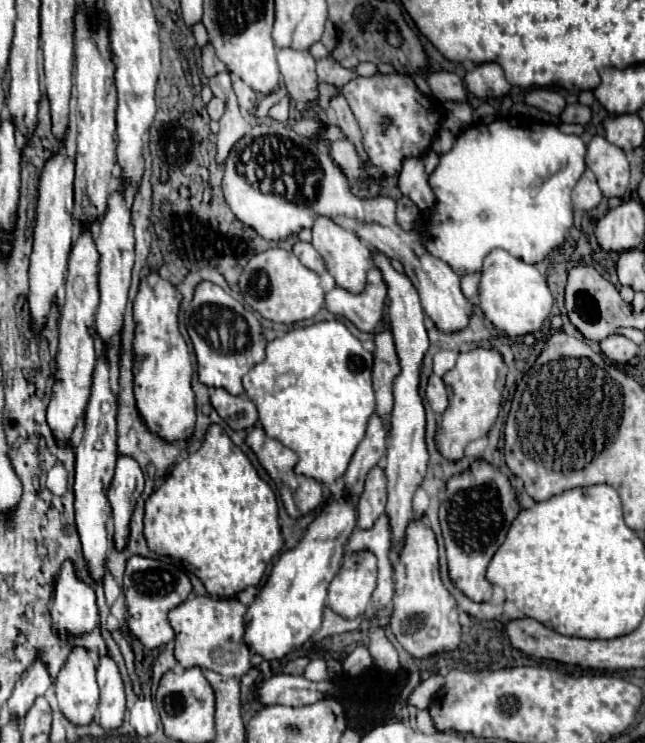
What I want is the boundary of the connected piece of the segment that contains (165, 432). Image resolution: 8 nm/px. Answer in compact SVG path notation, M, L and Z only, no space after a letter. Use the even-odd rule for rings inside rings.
M152 271L140 283L140 291L136 295L136 301L133 302L133 318L136 321L136 337L133 341L136 407L138 407L140 415L144 415L148 429L156 431L156 435L160 435L162 439L168 439L168 443L190 439L194 433L194 425L196 425L196 403L194 403L194 393L190 387L192 363L190 363L188 347L178 331L180 301L182 301L182 297L178 299L176 287Z

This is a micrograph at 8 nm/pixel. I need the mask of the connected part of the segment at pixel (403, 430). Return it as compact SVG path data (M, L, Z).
M372 249L372 261L380 269L384 283L388 287L388 315L390 315L390 325L392 325L392 335L396 343L396 353L400 361L400 375L392 383L394 391L394 407L390 413L390 431L386 439L388 447L388 465L386 465L386 479L388 479L388 503L386 503L386 515L390 519L392 527L392 537L394 537L394 551L400 551L402 541L404 541L404 529L406 525L414 519L414 509L412 509L412 497L416 487L422 483L426 475L426 465L428 465L428 445L426 445L426 411L424 403L420 397L420 367L422 359L428 351L428 333L426 333L426 321L424 313L420 307L420 297L412 281L404 275L398 273L392 265L390 259L382 253L376 253Z

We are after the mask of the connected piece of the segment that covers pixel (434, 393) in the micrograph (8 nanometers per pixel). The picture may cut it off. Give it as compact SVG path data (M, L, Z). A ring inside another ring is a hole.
M432 375L426 387L426 399L430 403L430 407L442 415L448 409L448 389L444 385L444 381L438 375Z

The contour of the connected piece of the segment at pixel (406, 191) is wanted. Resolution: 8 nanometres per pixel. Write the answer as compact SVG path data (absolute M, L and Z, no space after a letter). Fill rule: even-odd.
M410 157L404 161L402 171L398 175L398 187L402 195L410 197L420 209L428 209L434 203L434 195L428 185L428 175L424 173L424 165L418 157Z

